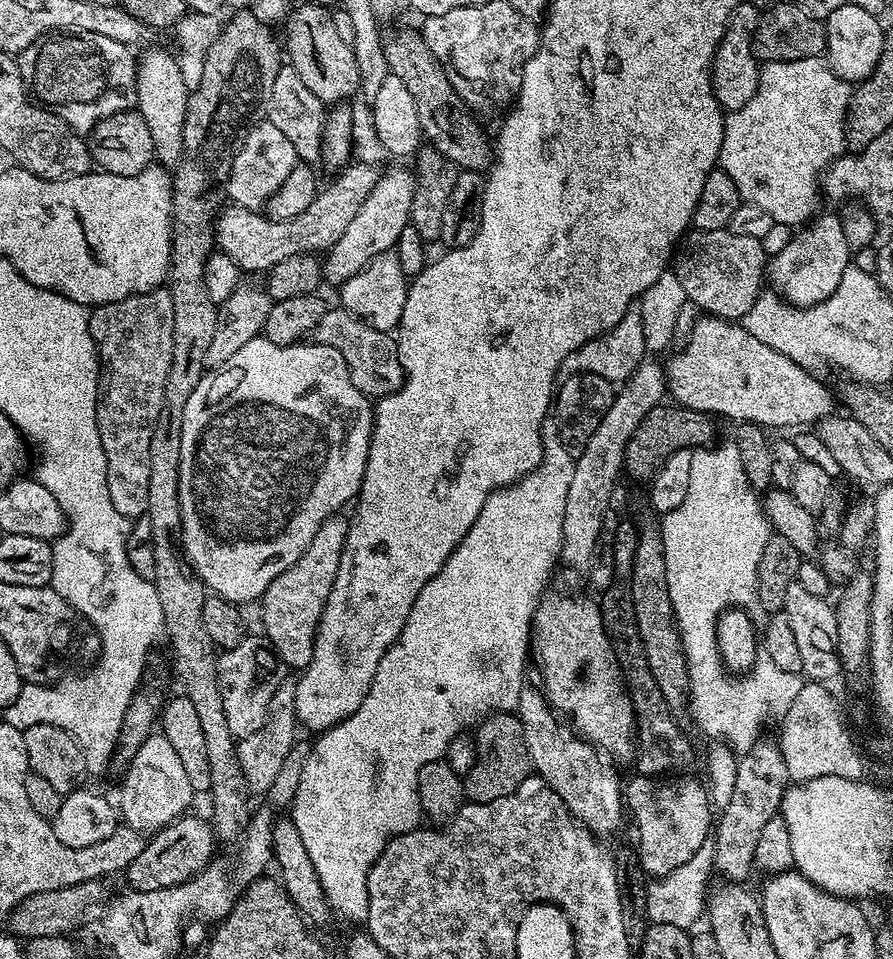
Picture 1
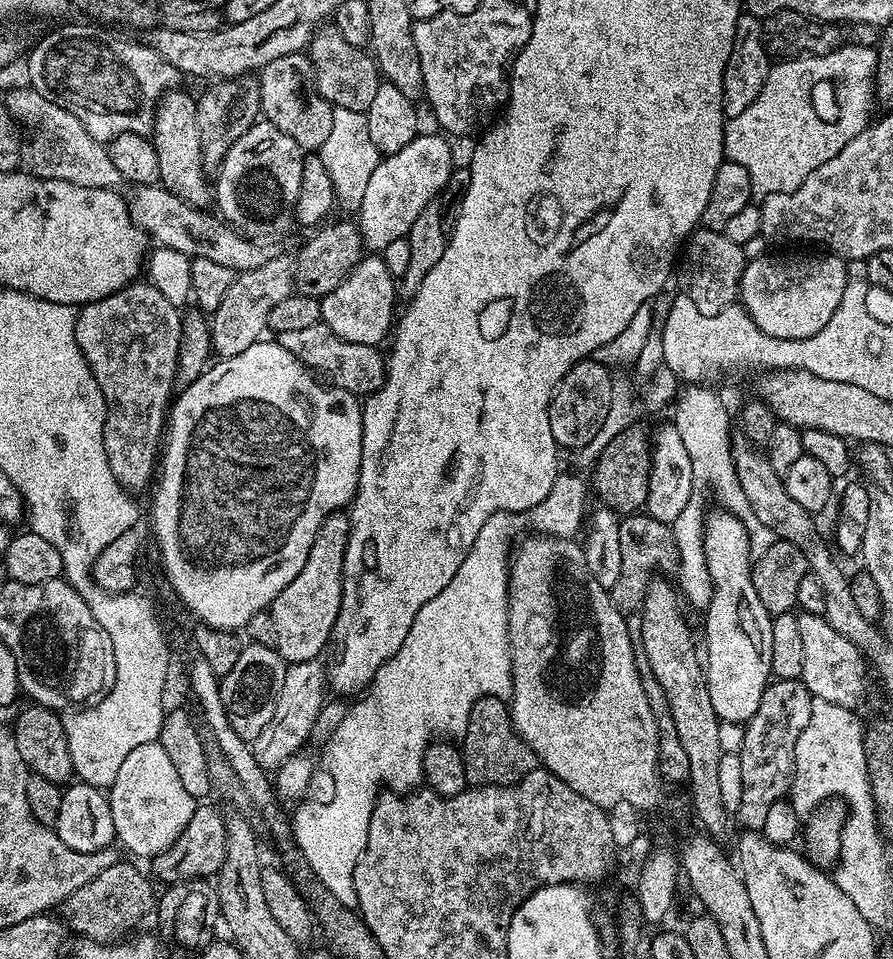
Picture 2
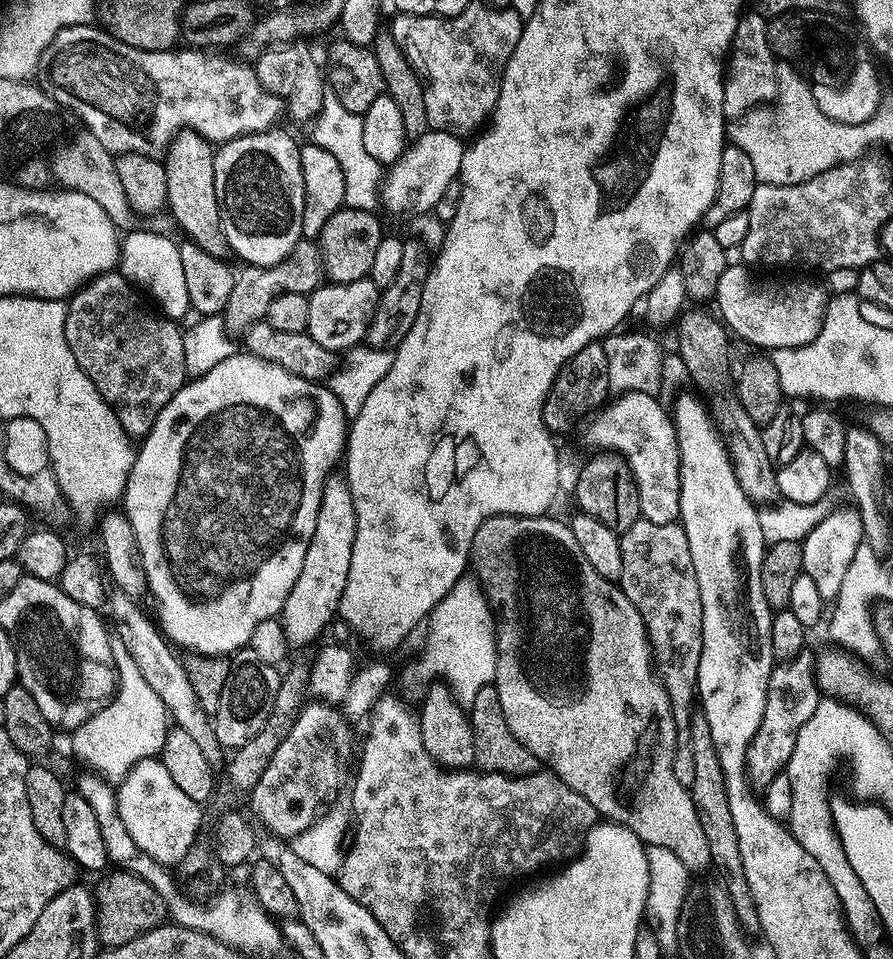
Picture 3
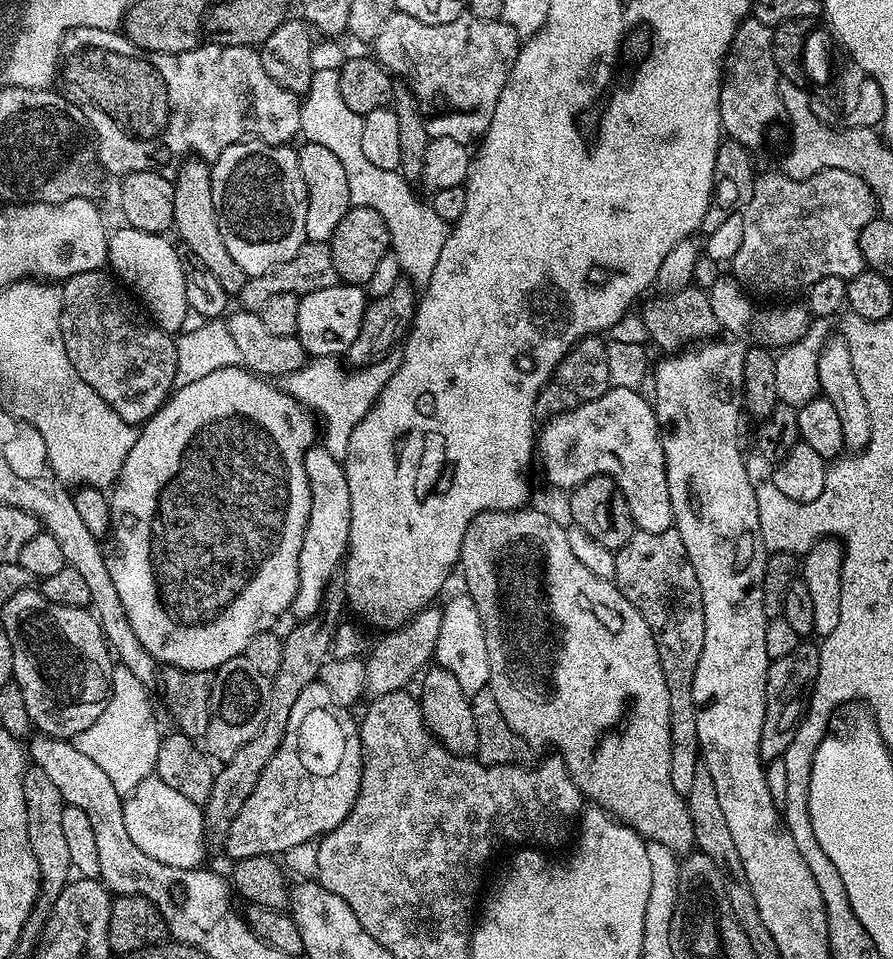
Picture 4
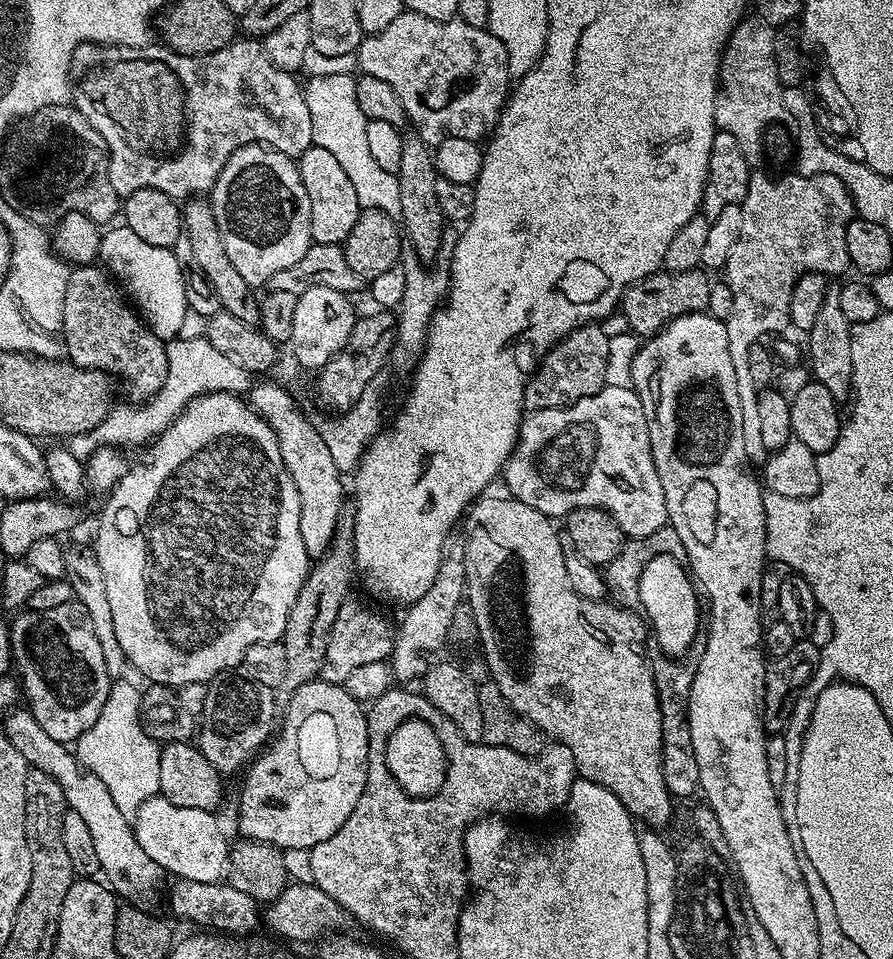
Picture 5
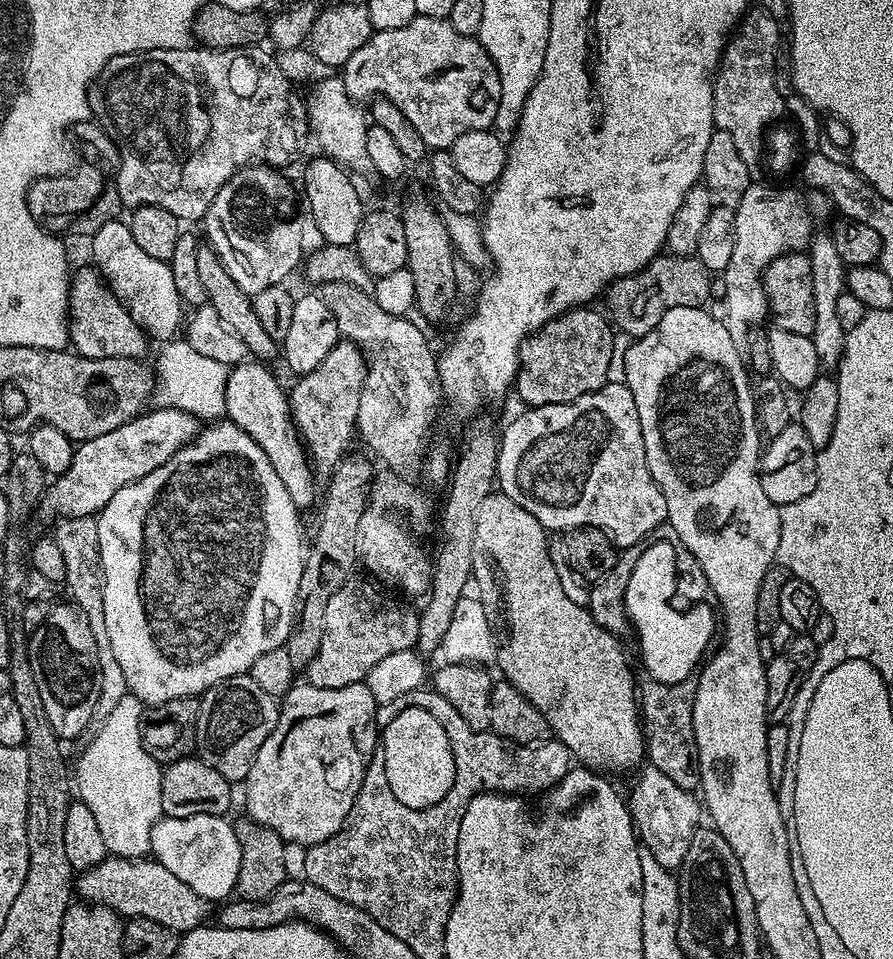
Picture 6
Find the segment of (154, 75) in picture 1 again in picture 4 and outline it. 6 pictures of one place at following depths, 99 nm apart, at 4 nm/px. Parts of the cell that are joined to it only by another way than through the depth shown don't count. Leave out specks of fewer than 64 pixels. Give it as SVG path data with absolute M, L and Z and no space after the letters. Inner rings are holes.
M188 158L179 165L174 175L174 232L180 235L180 244L190 246L194 254L202 261L202 266L222 282L222 290L230 294L238 294L247 282L248 276L230 258L230 250L226 250L226 242L222 242L222 230L218 230L216 211L214 210L214 190L212 189L212 169L209 161L199 158Z

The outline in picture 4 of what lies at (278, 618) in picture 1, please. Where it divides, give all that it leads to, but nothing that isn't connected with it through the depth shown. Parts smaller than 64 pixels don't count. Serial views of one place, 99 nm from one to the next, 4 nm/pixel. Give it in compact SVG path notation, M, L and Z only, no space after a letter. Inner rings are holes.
M313 446L304 456L304 465L310 482L310 514L302 534L302 550L298 550L298 590L290 609L291 615L296 615L295 619L300 622L310 619L323 607L325 592L333 579L331 576L339 573L345 563L350 538L350 486L346 482L343 463L332 458L322 446Z

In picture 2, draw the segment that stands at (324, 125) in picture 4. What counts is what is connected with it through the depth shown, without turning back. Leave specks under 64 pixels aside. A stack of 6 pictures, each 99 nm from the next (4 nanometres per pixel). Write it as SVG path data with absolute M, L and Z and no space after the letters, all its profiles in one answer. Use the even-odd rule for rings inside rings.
M333 109L330 135L326 138L318 154L330 173L331 181L334 182L336 200L340 210L346 214L354 214L359 211L362 197L366 194L367 183L370 175L380 164L382 154L370 139L368 118L365 113L354 110Z

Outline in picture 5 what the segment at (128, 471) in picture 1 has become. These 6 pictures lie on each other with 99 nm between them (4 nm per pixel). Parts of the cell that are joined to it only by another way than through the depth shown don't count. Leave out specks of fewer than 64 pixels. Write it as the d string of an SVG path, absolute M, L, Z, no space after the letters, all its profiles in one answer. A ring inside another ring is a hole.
M76 266L68 274L62 333L67 359L80 368L106 372L115 379L117 376L132 399L129 401L147 402L160 393L168 377L168 349L137 315L121 289L97 268Z

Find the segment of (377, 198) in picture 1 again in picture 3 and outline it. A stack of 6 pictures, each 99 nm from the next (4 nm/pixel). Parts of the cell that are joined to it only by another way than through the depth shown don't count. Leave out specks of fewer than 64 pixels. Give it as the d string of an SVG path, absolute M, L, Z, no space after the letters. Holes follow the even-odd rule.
M429 130L426 134L415 137L383 177L378 195L382 208L384 204L385 210L392 216L420 216L423 212L431 213L446 192L446 186L458 179L465 147L465 141L461 137L449 132Z

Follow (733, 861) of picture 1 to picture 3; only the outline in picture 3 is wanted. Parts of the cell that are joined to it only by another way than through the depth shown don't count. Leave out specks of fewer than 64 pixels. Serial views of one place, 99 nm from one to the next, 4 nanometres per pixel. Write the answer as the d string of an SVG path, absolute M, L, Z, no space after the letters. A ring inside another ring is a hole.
M805 650L792 660L785 660L773 667L766 690L766 710L762 710L762 722L746 750L744 770L749 785L763 790L774 782L776 776L787 769L795 740L804 723L809 722L814 710L822 701L819 684L816 683L816 656Z

